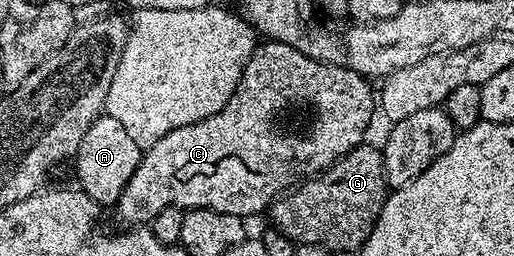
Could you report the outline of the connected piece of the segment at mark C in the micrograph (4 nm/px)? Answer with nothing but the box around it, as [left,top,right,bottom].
[115,40,375,227]

